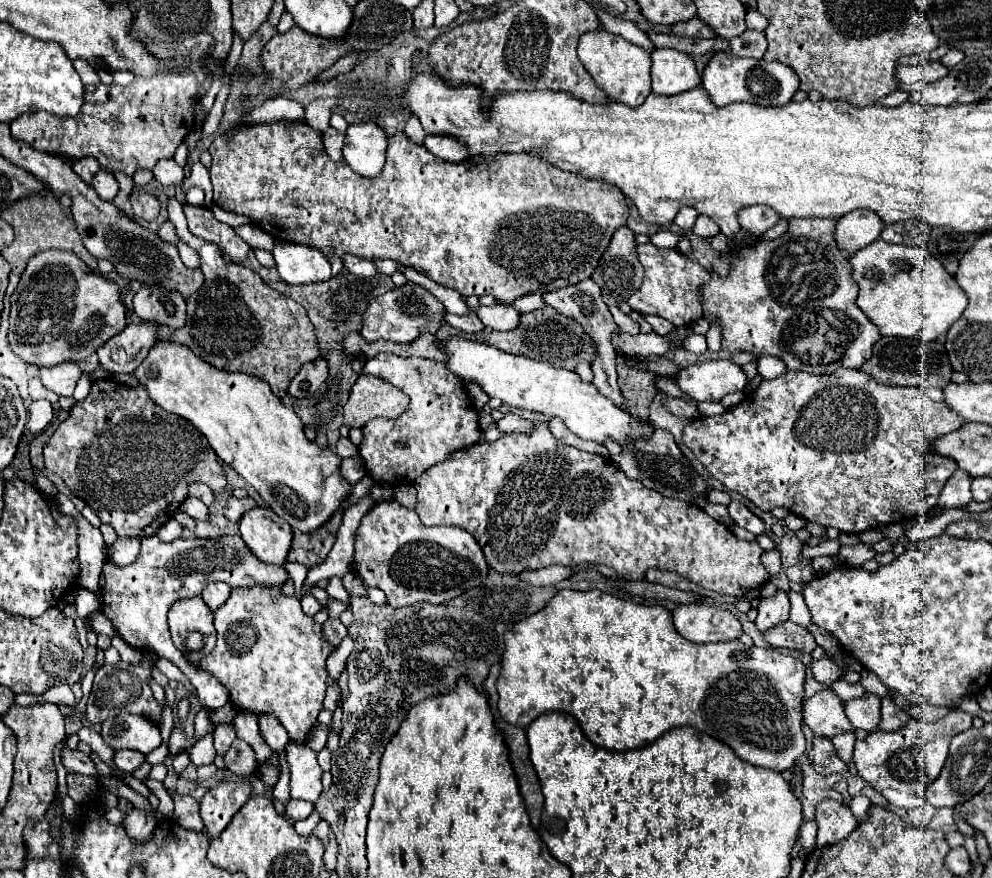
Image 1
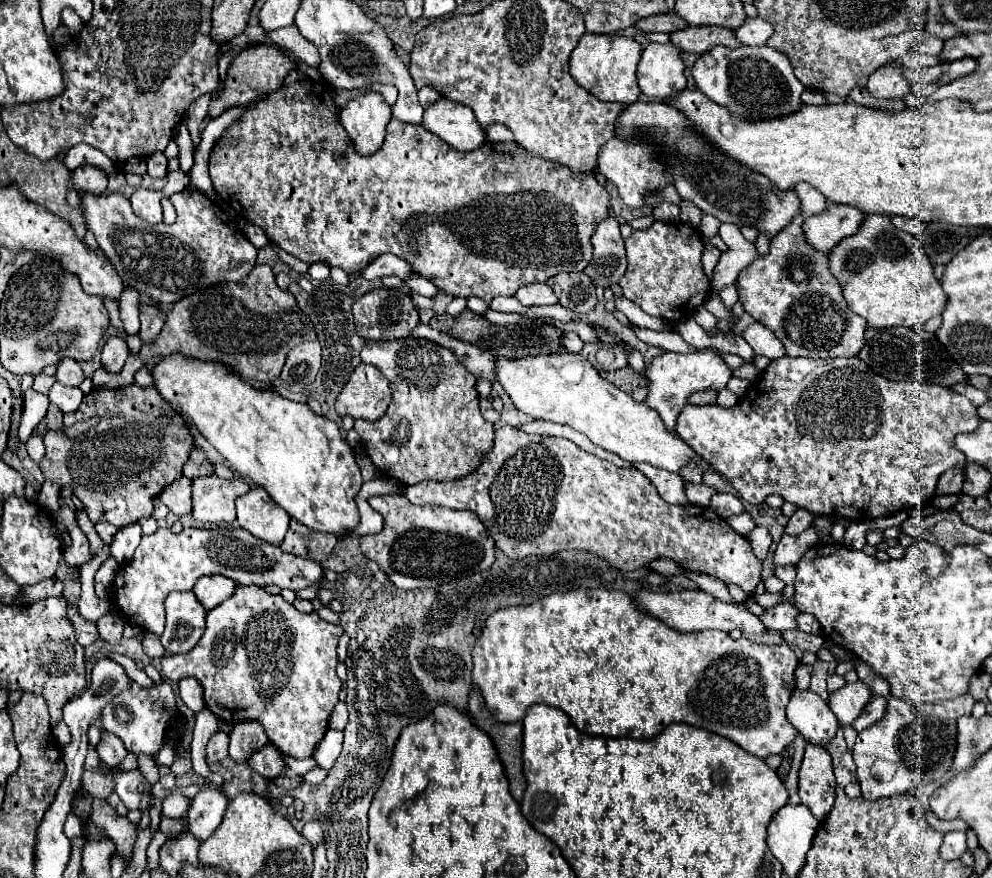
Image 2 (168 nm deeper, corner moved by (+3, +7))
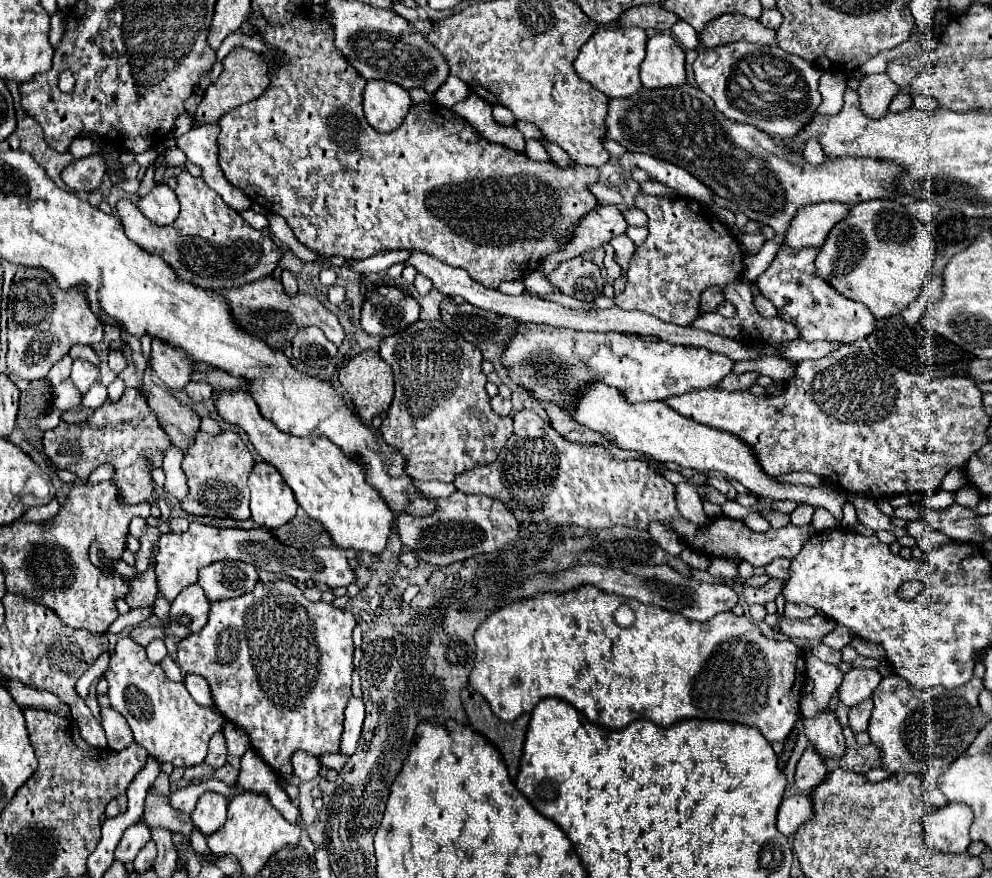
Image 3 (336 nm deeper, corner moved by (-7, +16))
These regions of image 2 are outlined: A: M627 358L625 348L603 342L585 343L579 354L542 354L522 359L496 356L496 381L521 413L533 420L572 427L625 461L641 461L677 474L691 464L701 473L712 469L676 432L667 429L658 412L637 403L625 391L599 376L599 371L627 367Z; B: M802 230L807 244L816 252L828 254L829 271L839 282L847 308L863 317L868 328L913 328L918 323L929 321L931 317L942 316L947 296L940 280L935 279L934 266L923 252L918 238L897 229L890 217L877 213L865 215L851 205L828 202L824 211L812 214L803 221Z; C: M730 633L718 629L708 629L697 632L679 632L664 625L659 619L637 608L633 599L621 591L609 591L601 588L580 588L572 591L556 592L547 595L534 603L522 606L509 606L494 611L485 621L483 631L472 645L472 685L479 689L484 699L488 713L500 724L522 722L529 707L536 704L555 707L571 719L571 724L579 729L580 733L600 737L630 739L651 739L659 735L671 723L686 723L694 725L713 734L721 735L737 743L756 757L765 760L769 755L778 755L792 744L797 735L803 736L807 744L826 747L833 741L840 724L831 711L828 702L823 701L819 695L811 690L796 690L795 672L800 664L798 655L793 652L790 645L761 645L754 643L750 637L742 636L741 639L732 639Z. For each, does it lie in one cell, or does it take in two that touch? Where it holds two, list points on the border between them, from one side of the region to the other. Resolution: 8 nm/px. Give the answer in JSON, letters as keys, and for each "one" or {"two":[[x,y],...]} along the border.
{"A":{"two":[[578,354],[583,356],[598,372]]},"B":{"two":[[865,215],[858,225],[858,229],[851,235],[844,236],[827,253]]},"C":{"two":[[795,690],[790,694],[785,708],[785,717],[798,734]]}}

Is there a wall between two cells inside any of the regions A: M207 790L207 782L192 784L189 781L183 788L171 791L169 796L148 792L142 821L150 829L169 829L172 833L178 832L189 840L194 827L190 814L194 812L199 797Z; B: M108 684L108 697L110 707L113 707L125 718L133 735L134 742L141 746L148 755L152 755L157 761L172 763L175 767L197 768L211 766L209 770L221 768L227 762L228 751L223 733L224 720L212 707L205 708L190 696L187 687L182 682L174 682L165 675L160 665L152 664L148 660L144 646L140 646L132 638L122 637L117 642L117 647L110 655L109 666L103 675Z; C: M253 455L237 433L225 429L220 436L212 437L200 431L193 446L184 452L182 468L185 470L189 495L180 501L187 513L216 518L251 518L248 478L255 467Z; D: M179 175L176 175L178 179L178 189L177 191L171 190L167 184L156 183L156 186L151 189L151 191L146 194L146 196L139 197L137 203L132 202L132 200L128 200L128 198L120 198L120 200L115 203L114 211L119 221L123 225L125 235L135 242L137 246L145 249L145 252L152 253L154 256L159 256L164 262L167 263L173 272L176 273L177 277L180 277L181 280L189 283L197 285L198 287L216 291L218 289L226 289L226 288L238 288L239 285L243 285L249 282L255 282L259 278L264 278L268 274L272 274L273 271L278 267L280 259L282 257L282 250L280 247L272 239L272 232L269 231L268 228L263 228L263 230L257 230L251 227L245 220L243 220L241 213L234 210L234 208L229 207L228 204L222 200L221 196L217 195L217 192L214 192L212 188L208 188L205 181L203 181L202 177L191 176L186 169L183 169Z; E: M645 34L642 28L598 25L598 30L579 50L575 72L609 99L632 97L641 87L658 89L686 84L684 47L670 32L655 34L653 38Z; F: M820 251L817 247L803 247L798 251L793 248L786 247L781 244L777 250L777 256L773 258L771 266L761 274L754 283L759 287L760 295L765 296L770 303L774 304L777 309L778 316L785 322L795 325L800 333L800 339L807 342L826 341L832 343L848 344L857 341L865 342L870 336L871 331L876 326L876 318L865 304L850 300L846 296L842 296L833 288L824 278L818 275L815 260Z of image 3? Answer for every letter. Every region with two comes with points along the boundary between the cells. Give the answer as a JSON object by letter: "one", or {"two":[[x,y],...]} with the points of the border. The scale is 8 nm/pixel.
{"A":{"two":[[168,796],[168,801],[176,809],[184,811],[189,815]]},"B":{"two":[[222,731],[217,731],[208,741],[203,765]]},"C":"one","D":{"two":[[177,191],[178,214],[173,221],[164,225],[155,223],[142,213],[136,203]]},"E":{"two":[[648,38],[645,44],[644,58],[639,67],[639,78],[642,86]]},"F":"one"}

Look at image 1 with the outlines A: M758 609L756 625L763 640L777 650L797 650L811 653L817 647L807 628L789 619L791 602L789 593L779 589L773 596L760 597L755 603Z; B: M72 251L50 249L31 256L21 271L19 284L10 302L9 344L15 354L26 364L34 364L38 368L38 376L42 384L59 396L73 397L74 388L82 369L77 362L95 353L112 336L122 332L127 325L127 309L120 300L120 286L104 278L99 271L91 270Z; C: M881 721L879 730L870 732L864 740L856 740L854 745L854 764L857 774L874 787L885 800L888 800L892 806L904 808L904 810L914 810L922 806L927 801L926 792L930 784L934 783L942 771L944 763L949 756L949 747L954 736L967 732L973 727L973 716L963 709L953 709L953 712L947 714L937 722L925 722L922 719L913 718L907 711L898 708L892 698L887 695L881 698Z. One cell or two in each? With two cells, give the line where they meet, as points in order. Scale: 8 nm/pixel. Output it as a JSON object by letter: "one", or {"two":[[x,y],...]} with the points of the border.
{"A":{"two":[[788,619],[774,625],[761,631]]},"B":{"two":[[76,362],[69,360],[53,365],[37,366]]},"C":{"two":[[912,718],[893,730],[879,729]]}}

